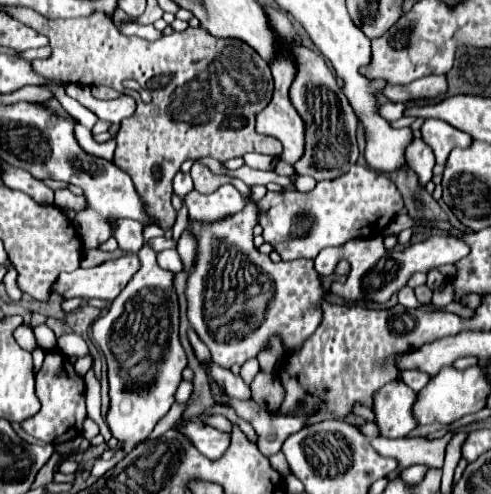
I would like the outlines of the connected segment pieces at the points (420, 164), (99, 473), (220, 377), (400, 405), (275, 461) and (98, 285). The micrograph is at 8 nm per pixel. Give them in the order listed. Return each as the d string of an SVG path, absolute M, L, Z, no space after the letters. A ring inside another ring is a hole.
M415 139L407 145L405 157L407 157L407 165L419 175L419 185L425 187L431 181L431 169L435 165L435 157L431 155L431 149L423 143L423 139Z
M117 450L112 459L108 461L103 459L98 460L91 470L91 475L95 477L102 477L107 471L115 467L125 456L126 454L124 454L121 450Z
M203 361L201 365L203 365L203 369L211 371L211 375L217 379L219 385L223 385L223 391L225 391L229 397L237 397L237 399L243 399L243 401L251 399L251 389L243 383L243 379L241 379L240 375L235 375L231 370L219 367L219 365L215 365L215 363L207 365L207 363Z
M403 381L389 383L375 397L377 425L383 437L407 437L419 423L413 415L413 403L417 393L411 391Z
M279 452L275 455L269 457L272 467L277 470L283 477L286 477L290 474L289 465L287 460L282 452Z
M135 253L123 255L115 261L105 261L103 265L91 269L79 267L77 271L63 273L59 277L59 283L55 283L55 293L65 295L65 299L97 297L97 299L113 301L139 269L141 263Z

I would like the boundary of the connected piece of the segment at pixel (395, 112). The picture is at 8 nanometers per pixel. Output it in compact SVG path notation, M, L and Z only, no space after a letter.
M387 101L385 105L379 107L379 115L383 119L387 119L387 121L395 121L395 119L403 117L403 111L405 111L403 103L391 103L391 101Z

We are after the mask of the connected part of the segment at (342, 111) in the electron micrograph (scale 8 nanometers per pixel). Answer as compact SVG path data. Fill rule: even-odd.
M303 45L293 47L293 53L297 57L299 73L295 77L295 83L291 85L291 101L307 123L307 153L293 167L297 175L311 175L317 181L335 179L347 173L359 159L359 147L355 141L357 117L345 93L337 85L337 77L327 67L323 55L309 51Z

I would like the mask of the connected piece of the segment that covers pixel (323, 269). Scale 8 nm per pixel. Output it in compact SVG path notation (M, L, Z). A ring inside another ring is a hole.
M431 235L425 241L413 243L403 251L391 251L391 257L383 245L383 237L371 237L371 239L351 239L343 247L331 247L317 255L314 261L314 268L320 276L329 276L334 272L339 259L347 259L351 263L351 273L347 275L347 281L340 283L334 281L331 291L341 297L343 301L357 301L363 305L371 303L385 303L393 293L405 287L407 279L415 271L427 273L431 267L441 267L447 263L457 263L469 253L469 245L453 235Z

